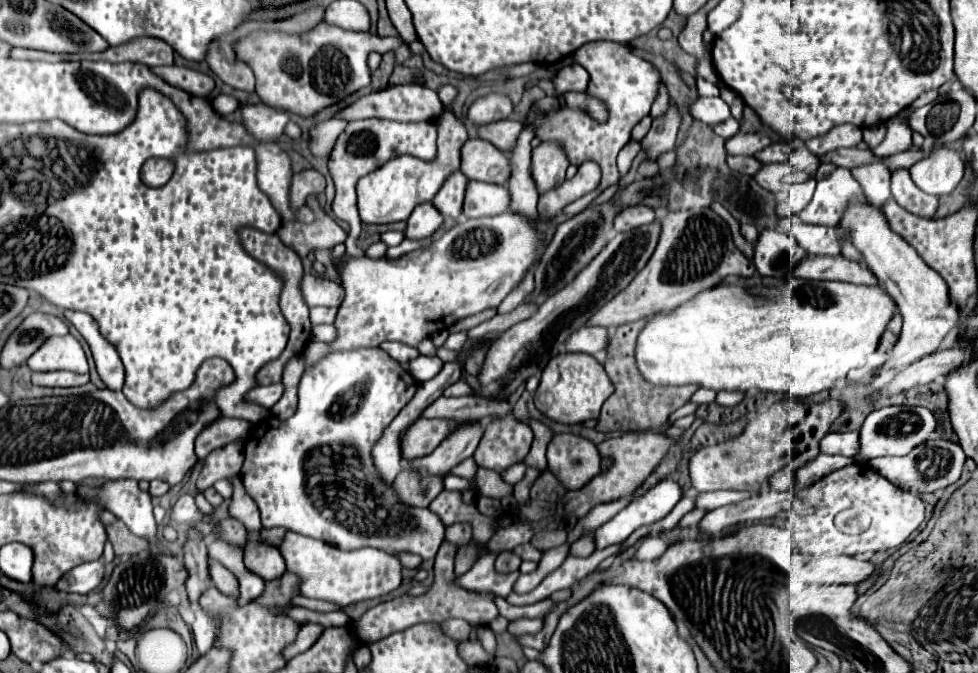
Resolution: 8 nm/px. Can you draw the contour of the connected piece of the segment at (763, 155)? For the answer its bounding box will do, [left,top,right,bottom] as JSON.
[754,143,788,163]

